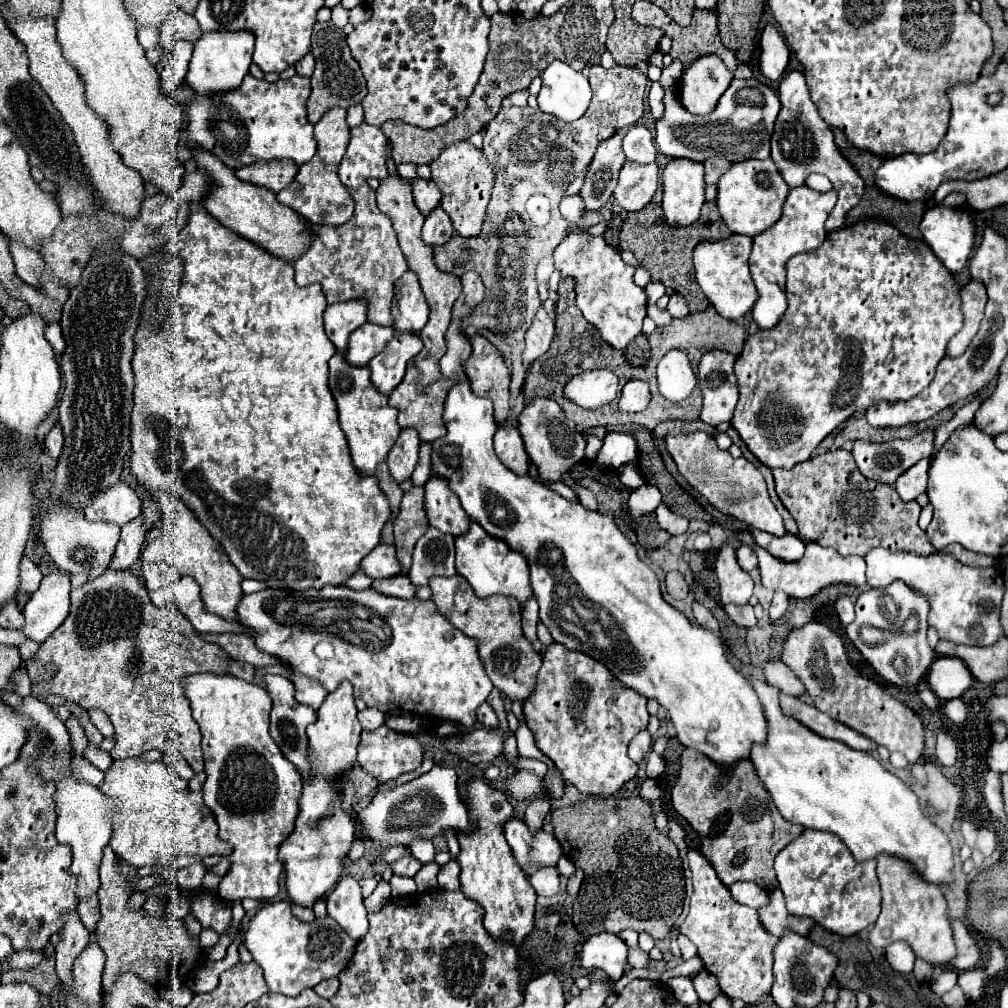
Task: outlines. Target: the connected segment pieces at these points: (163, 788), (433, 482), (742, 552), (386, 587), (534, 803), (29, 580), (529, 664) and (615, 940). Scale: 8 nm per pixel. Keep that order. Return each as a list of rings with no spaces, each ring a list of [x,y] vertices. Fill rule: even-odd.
[[[117,760],[105,772],[105,782],[99,788],[105,796],[119,802],[112,816],[113,836],[109,846],[135,868],[169,864],[185,868],[201,862],[205,856],[227,856],[231,852],[231,846],[217,836],[215,816],[211,810],[205,810],[201,792],[191,792],[187,780],[171,772],[163,760]]]
[[[431,476],[425,484],[425,514],[429,526],[451,536],[463,534],[469,526],[469,518],[457,494],[451,492],[449,482],[439,476]]]
[[[739,546],[737,550],[737,560],[739,560],[739,566],[745,570],[745,572],[751,572],[755,566],[757,566],[757,556],[755,552],[749,548],[749,546]]]
[[[397,574],[397,578],[383,578],[383,580],[373,580],[371,588],[379,594],[385,596],[395,596],[395,598],[413,598],[415,596],[415,588],[409,580],[409,576],[405,574]]]
[[[535,798],[529,802],[527,806],[527,812],[525,812],[525,822],[527,826],[535,832],[535,830],[541,830],[543,828],[543,818],[545,814],[549,812],[549,802],[545,798]]]
[[[23,558],[21,560],[21,586],[19,586],[19,590],[33,594],[39,588],[41,578],[43,578],[43,574],[39,572],[39,568],[31,560]]]
[[[455,574],[451,578],[431,578],[429,588],[433,592],[431,600],[439,606],[439,612],[463,634],[477,640],[477,652],[485,666],[485,672],[495,688],[507,694],[511,700],[525,700],[535,686],[535,678],[541,666],[541,656],[525,640],[521,630],[521,608],[515,598],[477,598],[469,582]]]
[[[609,932],[595,934],[581,944],[581,966],[599,968],[609,980],[617,982],[629,968],[625,942]]]

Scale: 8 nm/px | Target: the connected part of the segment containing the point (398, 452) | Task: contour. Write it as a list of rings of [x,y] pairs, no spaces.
[[[411,428],[401,430],[393,450],[387,456],[389,472],[395,478],[395,482],[401,484],[411,478],[415,464],[419,460],[419,446],[421,446],[421,440],[419,440],[417,430],[411,430]]]

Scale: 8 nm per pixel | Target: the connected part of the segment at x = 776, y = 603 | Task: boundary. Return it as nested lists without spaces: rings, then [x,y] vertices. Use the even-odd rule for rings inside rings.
[[[776,591],[773,600],[771,602],[771,608],[769,608],[769,617],[771,620],[780,619],[787,610],[789,597],[781,591]]]

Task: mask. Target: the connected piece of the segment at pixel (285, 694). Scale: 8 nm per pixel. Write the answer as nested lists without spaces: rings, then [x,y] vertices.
[[[267,674],[267,676],[261,676],[261,682],[265,684],[265,690],[269,690],[269,696],[273,700],[271,726],[269,726],[271,738],[277,742],[277,746],[281,748],[285,758],[297,766],[301,776],[307,778],[309,762],[307,762],[307,734],[305,734],[305,730],[307,730],[309,724],[315,722],[315,710],[311,710],[309,706],[295,700],[295,690],[293,690],[293,686],[291,686],[291,682],[287,678]]]

